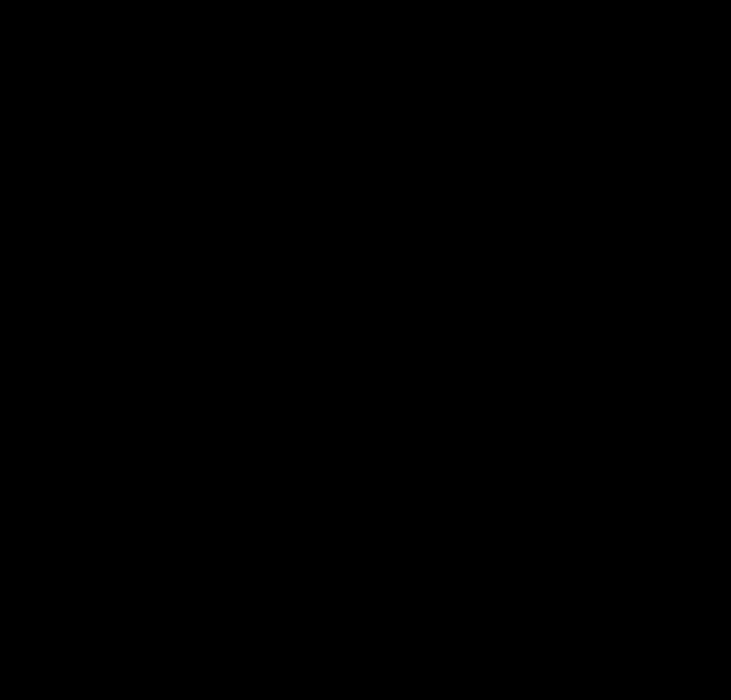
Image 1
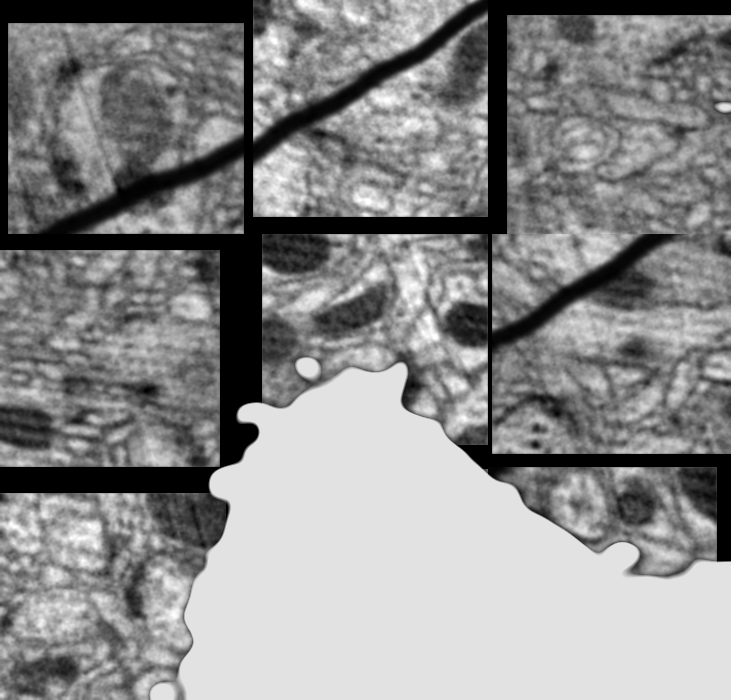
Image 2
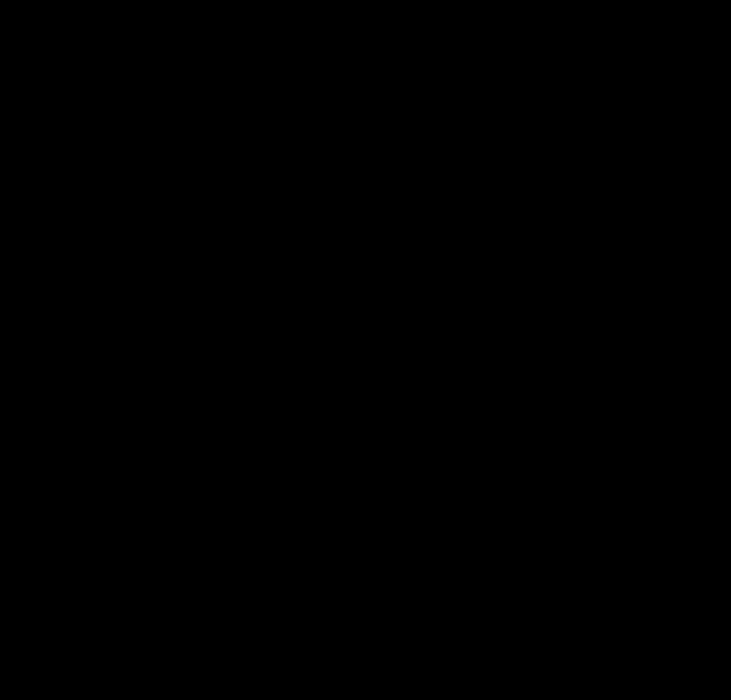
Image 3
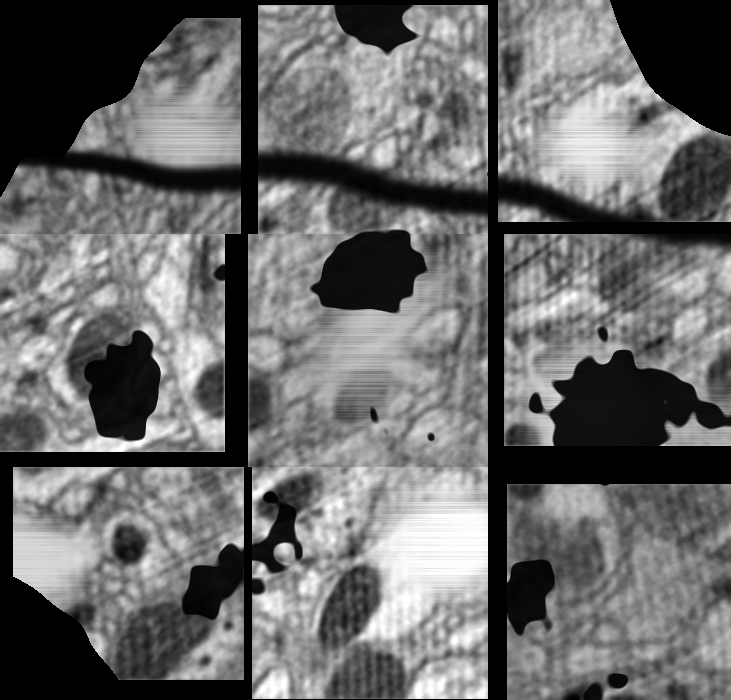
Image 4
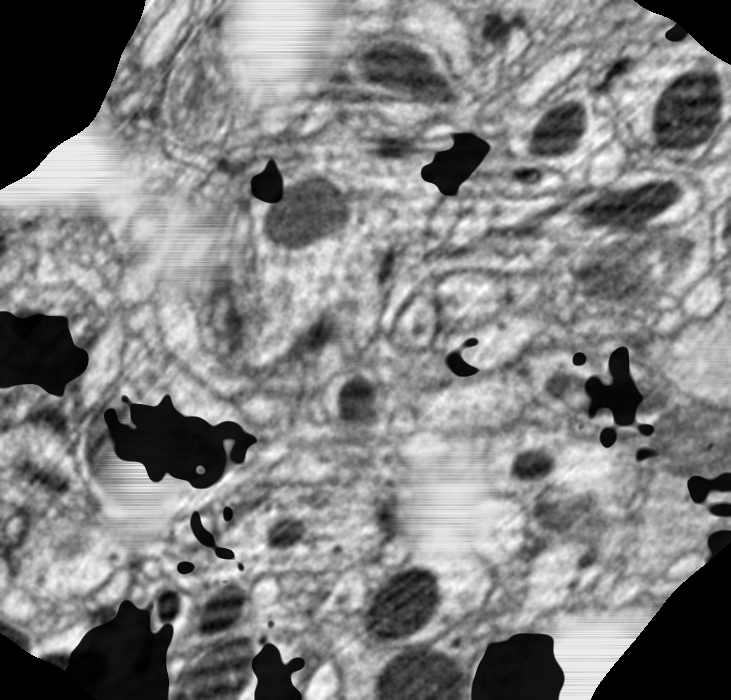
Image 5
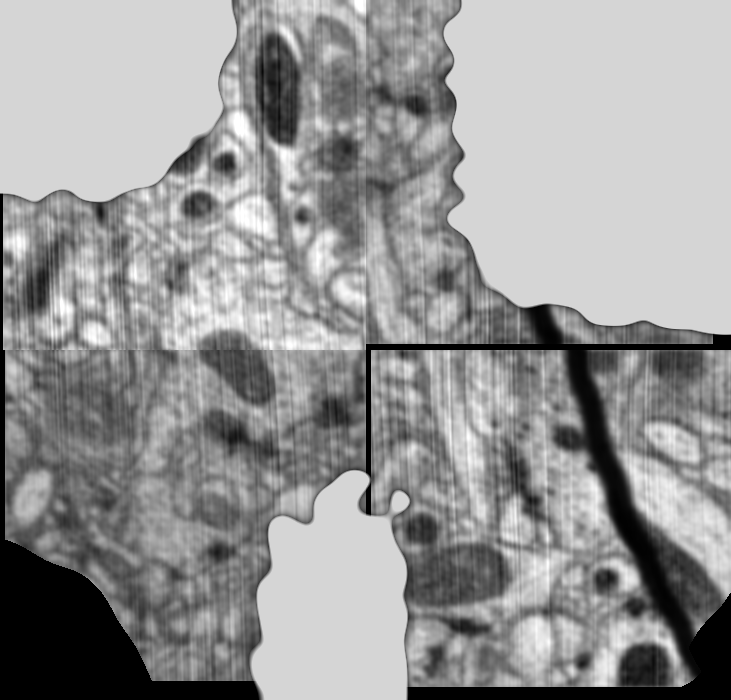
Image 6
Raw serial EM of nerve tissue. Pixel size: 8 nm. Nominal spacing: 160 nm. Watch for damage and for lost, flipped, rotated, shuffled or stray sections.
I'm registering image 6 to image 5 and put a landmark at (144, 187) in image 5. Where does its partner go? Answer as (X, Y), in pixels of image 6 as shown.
(184, 504)

